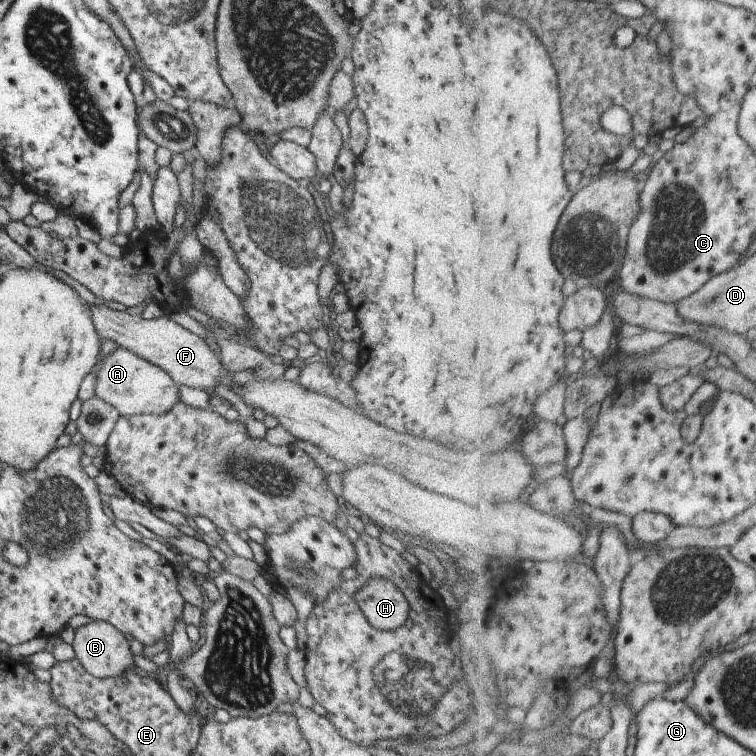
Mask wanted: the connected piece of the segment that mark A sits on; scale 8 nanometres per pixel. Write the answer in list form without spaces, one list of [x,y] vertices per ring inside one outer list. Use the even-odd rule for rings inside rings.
[[[117,347],[105,356],[98,355],[92,369],[96,370],[94,395],[120,415],[160,415],[179,401],[177,385],[164,370],[124,348]]]

